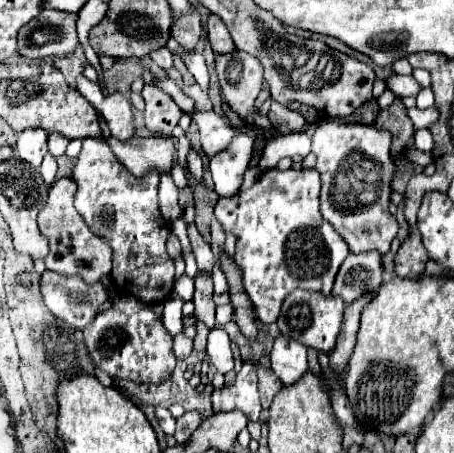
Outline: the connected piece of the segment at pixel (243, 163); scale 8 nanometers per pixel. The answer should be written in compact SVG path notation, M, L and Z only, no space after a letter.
M238 133L236 139L232 139L232 143L224 151L220 151L220 155L214 155L210 159L212 179L220 197L230 197L238 193L244 171L248 169L252 147L254 139L244 133Z

